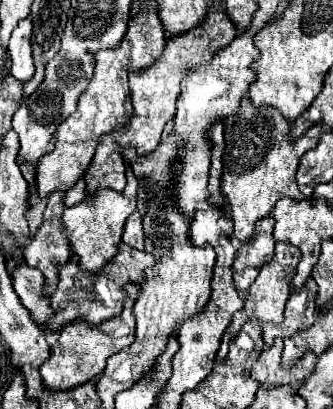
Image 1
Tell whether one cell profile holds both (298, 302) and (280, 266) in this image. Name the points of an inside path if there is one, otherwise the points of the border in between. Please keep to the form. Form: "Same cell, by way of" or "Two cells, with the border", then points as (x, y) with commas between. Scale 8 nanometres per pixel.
Two cells, with the border (261, 323), (272, 323), (278, 325), (283, 322), (285, 305), (288, 301), (288, 298), (290, 297), (291, 289)

